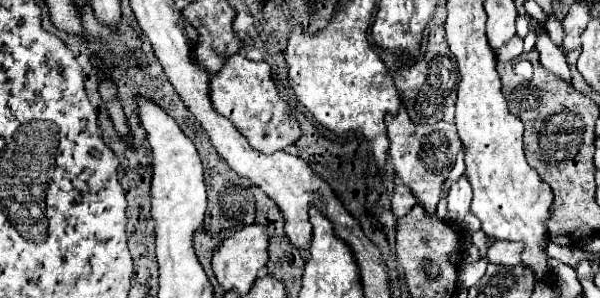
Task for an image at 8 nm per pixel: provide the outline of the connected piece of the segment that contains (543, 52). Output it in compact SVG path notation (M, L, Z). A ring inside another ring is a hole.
M535 23L535 29L539 29L539 31L537 31L535 49L539 51L539 61L541 61L541 65L543 65L547 71L559 75L563 81L571 83L571 67L569 67L569 63L567 63L567 55L551 41L551 37L549 37L547 29L543 27L543 23Z

